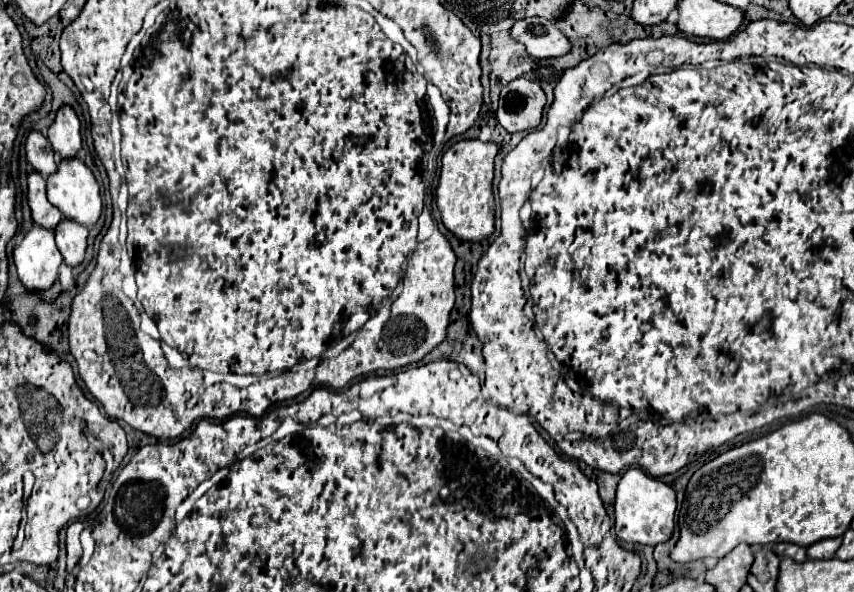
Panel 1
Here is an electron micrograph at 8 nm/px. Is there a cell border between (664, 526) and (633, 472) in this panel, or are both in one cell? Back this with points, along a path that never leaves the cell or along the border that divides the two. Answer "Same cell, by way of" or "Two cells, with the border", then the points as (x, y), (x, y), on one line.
Same cell, by way of (653, 513)

